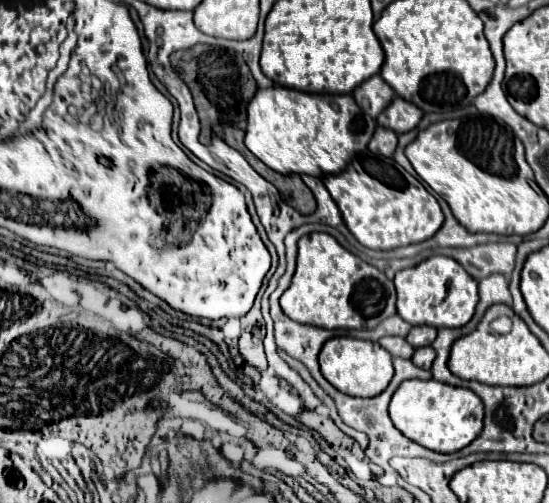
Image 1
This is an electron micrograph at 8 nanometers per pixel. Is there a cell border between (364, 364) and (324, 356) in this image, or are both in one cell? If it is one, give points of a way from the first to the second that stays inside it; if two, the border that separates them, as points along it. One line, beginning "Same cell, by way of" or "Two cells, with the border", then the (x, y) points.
Same cell, by way of (343, 361)

